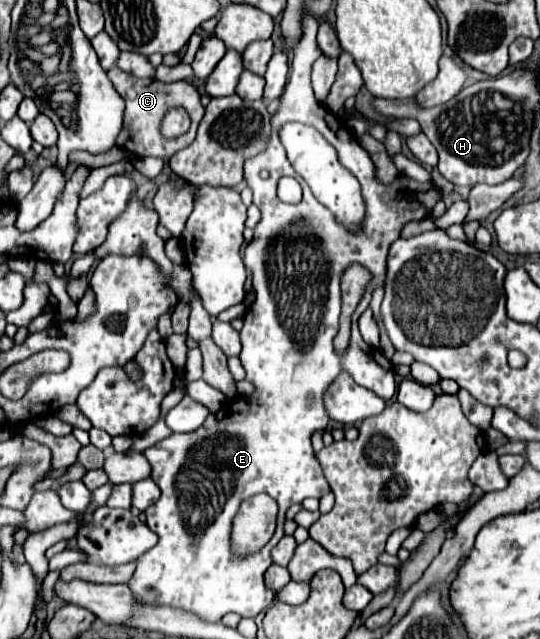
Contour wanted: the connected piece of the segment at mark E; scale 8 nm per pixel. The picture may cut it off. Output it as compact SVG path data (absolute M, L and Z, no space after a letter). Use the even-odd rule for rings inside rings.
M302 17L306 21L306 29L302 29L302 37L298 39L298 45L294 45L294 59L290 67L290 81L280 97L280 111L272 117L272 139L264 153L248 159L244 163L244 179L248 187L254 191L254 203L262 211L262 219L258 227L254 229L254 239L248 243L244 251L244 265L252 273L252 287L256 293L256 299L250 307L252 321L246 321L248 325L242 327L240 339L242 339L242 353L240 361L246 369L246 379L256 385L256 391L246 397L244 401L224 401L218 413L212 413L206 423L192 431L192 433L174 433L172 437L166 437L158 441L156 445L144 449L144 455L150 461L152 467L152 479L160 487L162 495L160 499L148 507L146 519L148 527L158 535L158 543L146 551L146 555L138 557L136 571L132 579L128 581L130 591L134 593L138 603L146 605L168 605L176 609L186 609L190 613L196 613L204 621L220 621L226 613L238 613L242 617L256 617L258 613L266 611L274 603L274 591L270 591L264 585L264 571L272 565L270 549L284 537L284 513L292 503L302 503L306 497L320 499L330 491L322 467L318 465L318 459L314 455L310 435L316 429L326 429L328 425L328 413L322 403L322 395L328 389L328 385L340 375L340 371L348 371L354 381L370 391L374 391L378 397L388 401L396 393L394 385L394 365L386 361L380 349L364 343L364 339L358 333L358 317L368 309L368 303L372 299L372 291L376 287L384 287L386 281L386 253L388 245L396 241L401 235L402 227L410 221L422 221L426 219L434 205L442 201L442 191L428 183L418 183L410 177L398 174L390 185L384 185L376 177L376 167L370 159L370 155L358 145L356 137L348 131L348 127L334 117L322 103L316 101L310 73L314 61L320 57L318 43L316 43L316 31L318 21L314 17ZM284 123L304 123L312 125L322 133L322 137L336 149L338 161L360 181L362 195L366 201L366 221L364 231L360 235L348 233L344 227L340 227L334 221L334 215L316 201L310 187L296 177L296 171L292 169L286 151L278 137L278 127ZM284 175L292 175L300 181L304 189L304 199L298 205L282 203L276 197L278 181ZM350 263L362 263L364 267L370 267L370 273L374 279L366 286L362 301L352 317L352 341L348 347L348 353L344 357L338 357L334 353L334 337L338 333L338 317L340 317L340 275ZM256 493L268 493L278 503L278 519L276 519L276 533L270 539L270 543L256 555L238 559L230 553L230 525L232 517L236 515L240 503Z

